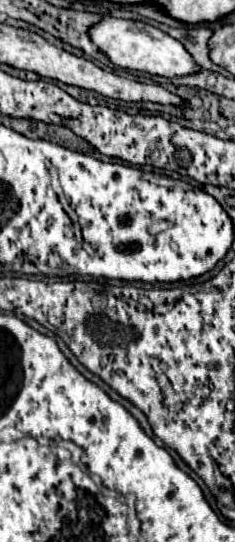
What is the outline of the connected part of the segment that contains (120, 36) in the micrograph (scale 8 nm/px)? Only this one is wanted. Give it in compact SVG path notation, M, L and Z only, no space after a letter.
M104 17L98 23L90 25L88 37L118 67L144 71L150 75L162 75L162 77L174 77L174 75L180 77L180 75L196 73L196 63L192 61L184 45L154 25L132 21L132 19Z

